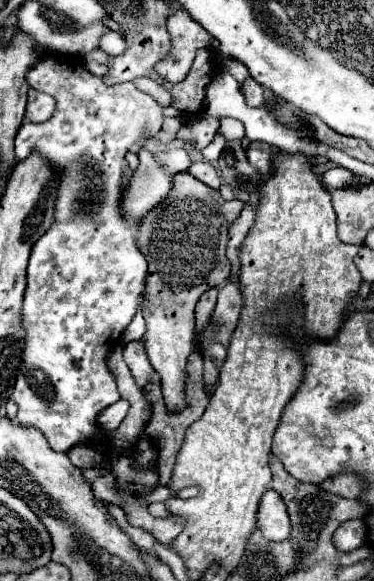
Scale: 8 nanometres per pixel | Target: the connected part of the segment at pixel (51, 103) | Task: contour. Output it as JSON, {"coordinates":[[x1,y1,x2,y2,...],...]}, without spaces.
{"coordinates":[[29,89,27,93,27,111,25,111,25,117,33,123,43,123,43,121,49,121,53,117,53,111,55,111,55,99,45,95,45,93,39,93,35,89]]}

